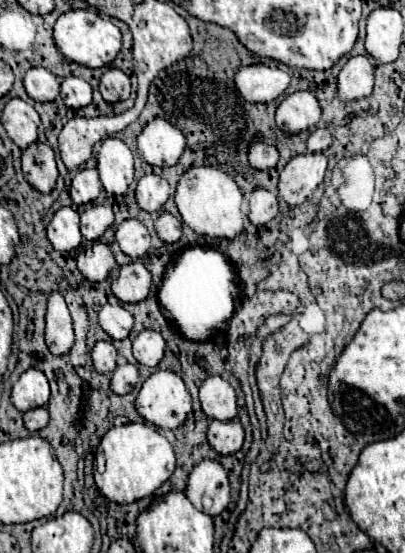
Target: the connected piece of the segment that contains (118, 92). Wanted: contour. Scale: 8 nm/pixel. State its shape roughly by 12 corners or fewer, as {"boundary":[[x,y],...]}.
{"boundary":[[112,67],[100,77],[100,93],[108,103],[130,95],[130,79]]}

